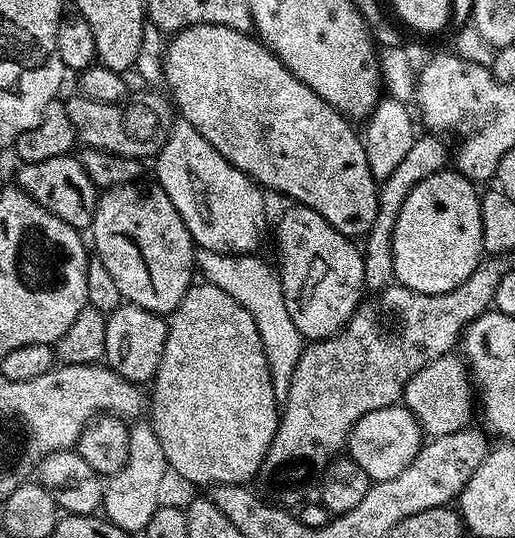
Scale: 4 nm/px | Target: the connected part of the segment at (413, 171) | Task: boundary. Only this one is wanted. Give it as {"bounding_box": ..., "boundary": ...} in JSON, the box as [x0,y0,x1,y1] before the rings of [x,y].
{"bounding_box":[362,133,450,293],"boundary":[[[436,133],[421,134],[410,145],[406,157],[396,166],[394,173],[386,177],[378,187],[378,213],[371,229],[362,243],[364,256],[364,285],[369,292],[379,293],[393,286],[396,274],[394,273],[394,225],[398,225],[398,213],[402,209],[402,201],[418,185],[418,181],[426,181],[434,173],[445,170],[450,163],[450,147],[443,143],[441,136]]]}

